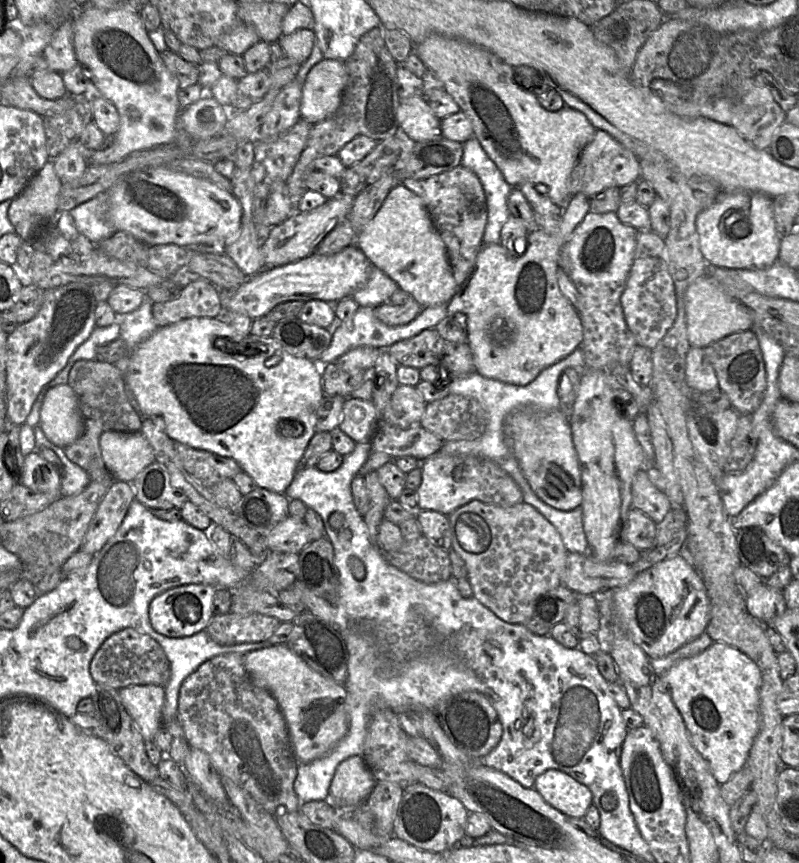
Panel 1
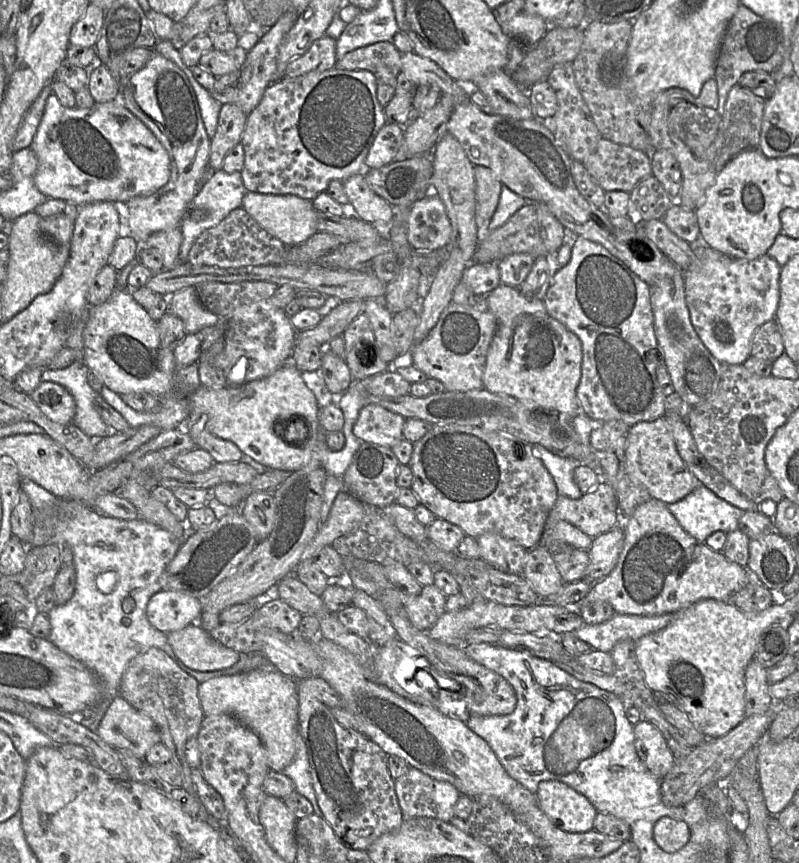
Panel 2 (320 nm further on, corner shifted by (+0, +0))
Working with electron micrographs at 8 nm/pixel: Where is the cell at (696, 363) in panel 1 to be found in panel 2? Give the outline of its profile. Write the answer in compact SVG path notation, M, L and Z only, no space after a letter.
M703 237L690 245L695 253L695 266L684 272L684 279L691 323L721 364L743 364L750 356L754 333L775 317L782 267L768 254L753 260L730 257L711 248Z

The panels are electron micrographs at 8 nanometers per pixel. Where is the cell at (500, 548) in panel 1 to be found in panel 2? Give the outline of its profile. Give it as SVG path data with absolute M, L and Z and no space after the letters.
M495 532L480 535L477 543L480 559L507 574L522 575L528 549Z

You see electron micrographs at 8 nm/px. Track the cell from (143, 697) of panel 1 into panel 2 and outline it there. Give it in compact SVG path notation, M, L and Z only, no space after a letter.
M120 695L112 700L96 733L113 748L129 750L138 758L161 742L154 721Z

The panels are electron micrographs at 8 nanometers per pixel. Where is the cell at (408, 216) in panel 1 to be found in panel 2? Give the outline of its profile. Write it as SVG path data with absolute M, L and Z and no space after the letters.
M432 191L420 197L409 210L407 239L412 249L436 251L446 248L451 240L451 225L443 201Z

